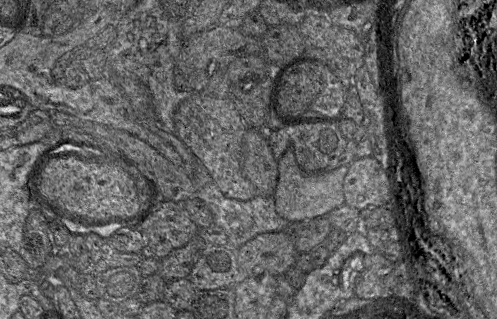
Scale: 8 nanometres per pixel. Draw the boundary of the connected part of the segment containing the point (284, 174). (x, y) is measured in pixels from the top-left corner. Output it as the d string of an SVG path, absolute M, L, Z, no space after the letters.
M288 148L277 162L278 180L272 196L277 214L289 222L299 222L327 215L344 205L343 181L347 166L310 174L299 167L293 150Z

